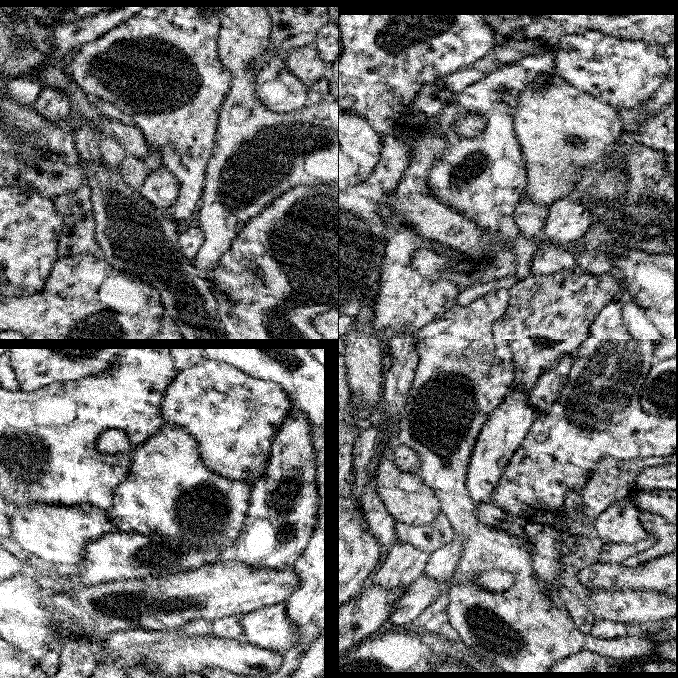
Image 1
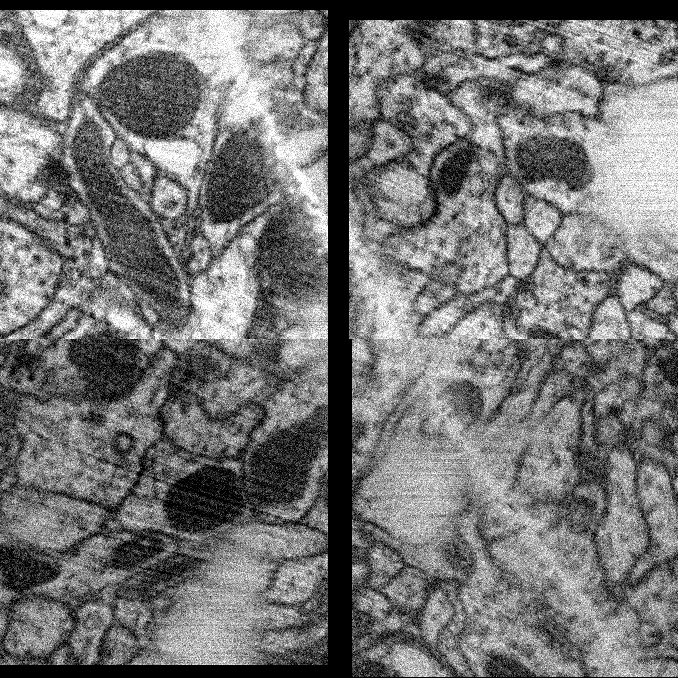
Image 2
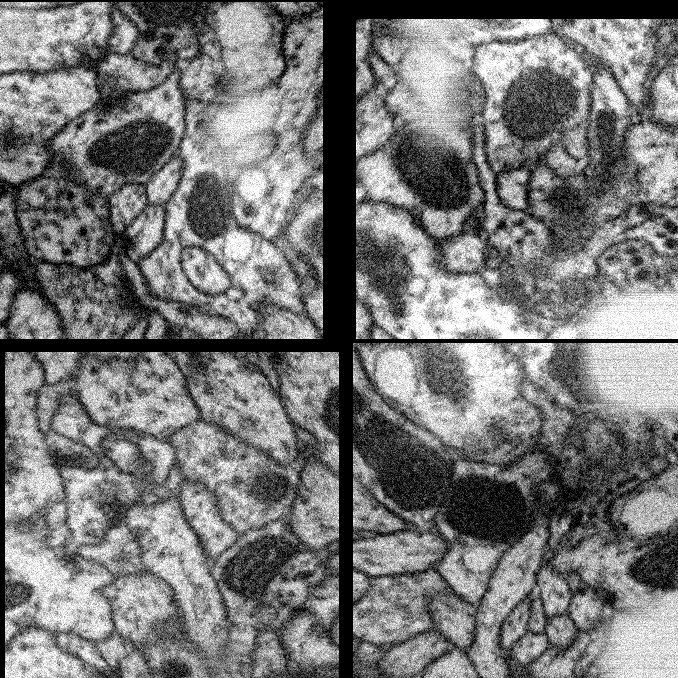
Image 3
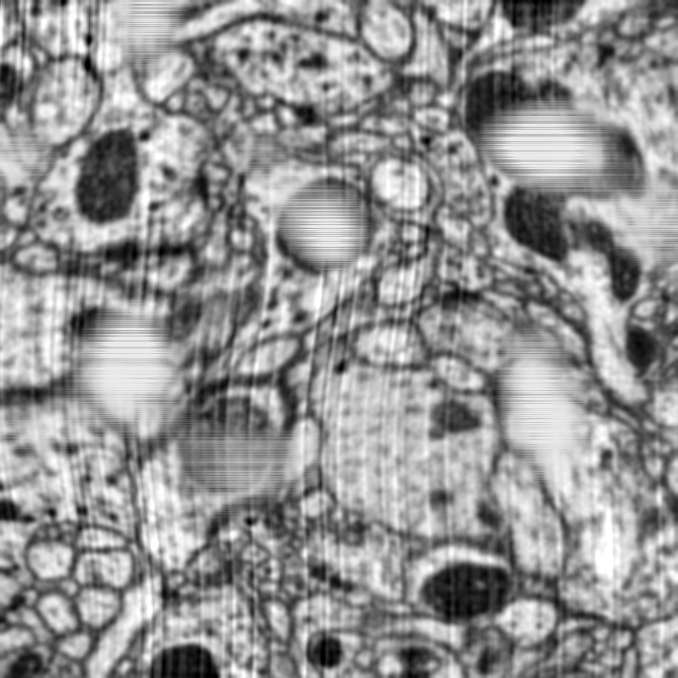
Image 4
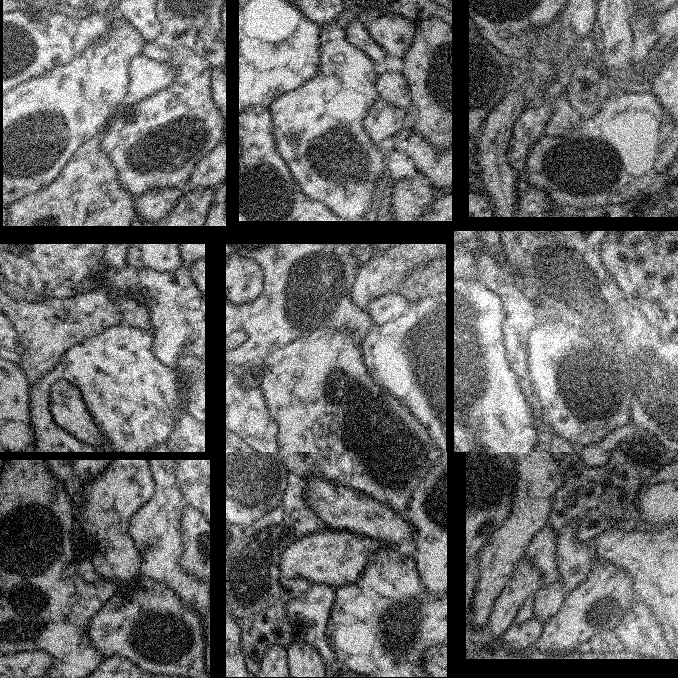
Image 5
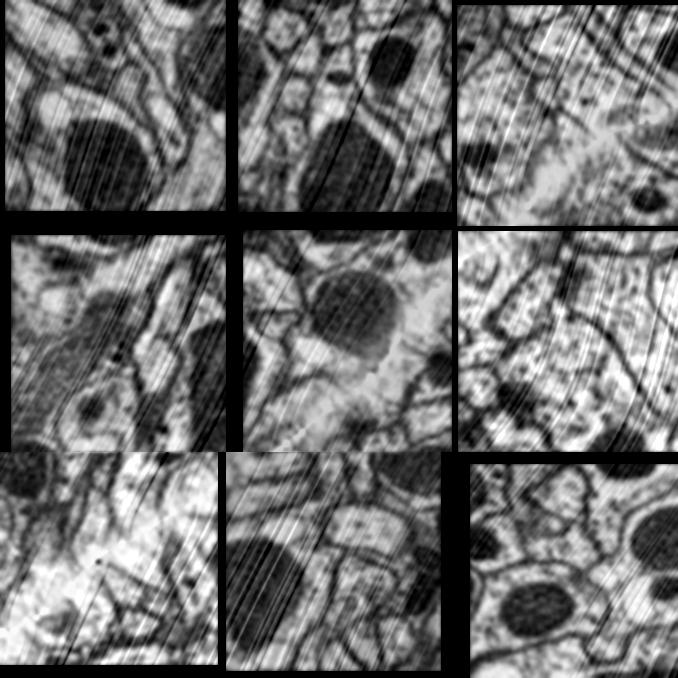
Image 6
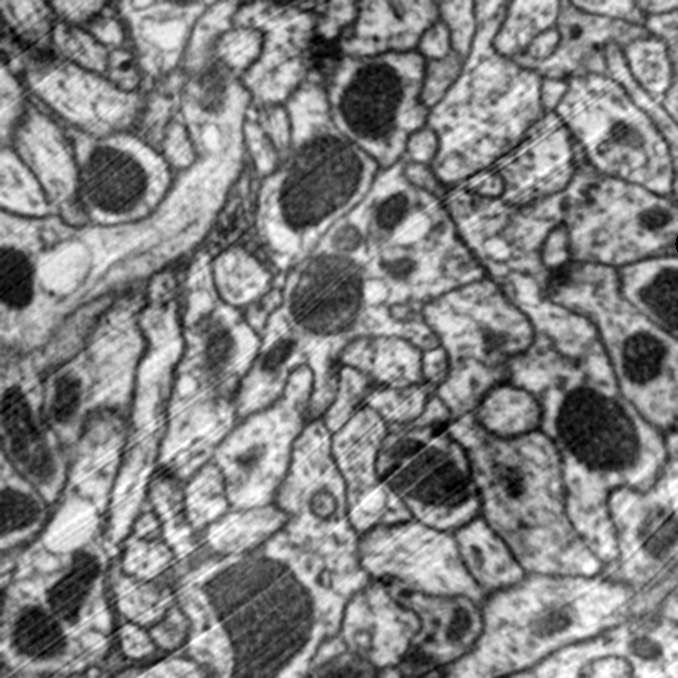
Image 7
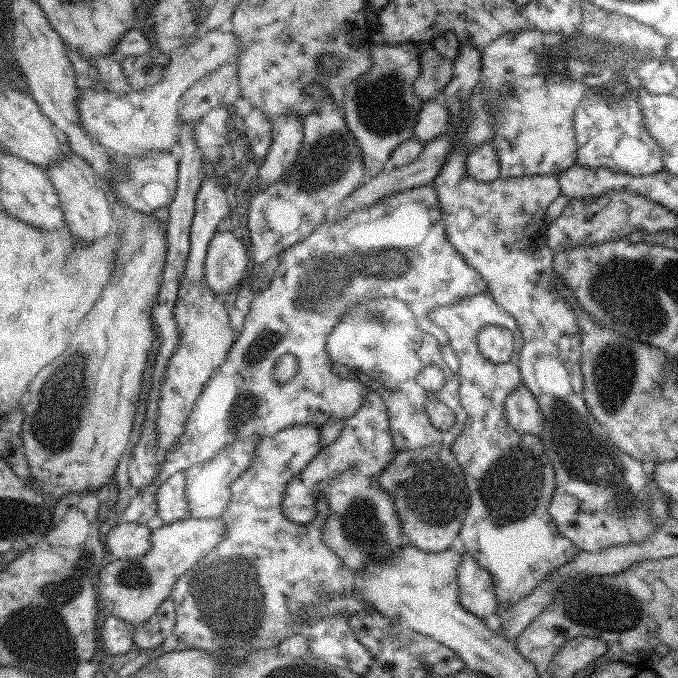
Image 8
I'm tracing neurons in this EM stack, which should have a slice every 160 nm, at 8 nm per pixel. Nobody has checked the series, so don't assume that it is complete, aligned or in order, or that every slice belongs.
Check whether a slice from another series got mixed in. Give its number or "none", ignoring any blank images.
4

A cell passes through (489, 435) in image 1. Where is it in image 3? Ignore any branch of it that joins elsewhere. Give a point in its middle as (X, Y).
(197, 507)

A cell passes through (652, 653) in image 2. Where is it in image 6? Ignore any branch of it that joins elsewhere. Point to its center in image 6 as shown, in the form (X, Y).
(671, 553)

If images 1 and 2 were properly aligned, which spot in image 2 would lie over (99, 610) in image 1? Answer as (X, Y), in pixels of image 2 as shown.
(107, 598)

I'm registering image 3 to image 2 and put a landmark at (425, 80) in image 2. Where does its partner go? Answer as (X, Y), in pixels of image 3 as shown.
(237, 79)

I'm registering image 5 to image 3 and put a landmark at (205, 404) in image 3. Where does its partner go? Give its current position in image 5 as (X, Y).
(178, 407)

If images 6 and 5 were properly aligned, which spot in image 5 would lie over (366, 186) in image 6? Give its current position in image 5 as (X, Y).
(330, 165)

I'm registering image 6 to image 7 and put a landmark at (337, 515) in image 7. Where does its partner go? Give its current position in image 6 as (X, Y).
(327, 497)

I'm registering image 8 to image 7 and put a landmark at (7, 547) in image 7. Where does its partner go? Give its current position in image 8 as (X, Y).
(11, 547)

